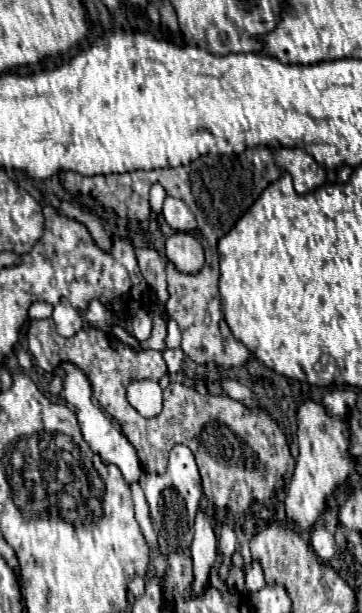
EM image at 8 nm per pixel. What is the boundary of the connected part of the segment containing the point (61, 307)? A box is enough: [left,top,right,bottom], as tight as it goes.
[52,298,82,338]

